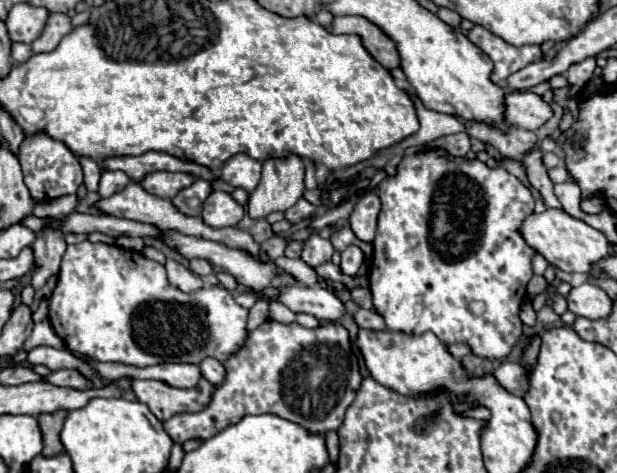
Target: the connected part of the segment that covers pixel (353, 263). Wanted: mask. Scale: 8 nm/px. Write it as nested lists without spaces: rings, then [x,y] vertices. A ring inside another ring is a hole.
[[[349,245],[341,253],[341,271],[345,275],[355,275],[363,263],[363,251],[357,245]]]

